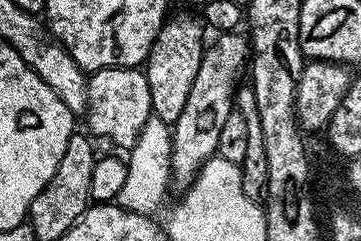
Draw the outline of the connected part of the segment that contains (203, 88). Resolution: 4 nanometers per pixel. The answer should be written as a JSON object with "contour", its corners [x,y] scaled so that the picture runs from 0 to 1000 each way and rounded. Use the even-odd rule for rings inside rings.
{"contour":[[[620,137],[598,183],[579,191],[560,237],[560,270],[548,286],[548,320],[537,320],[537,353],[526,365],[526,402],[504,452],[504,485],[474,515],[476,548],[476,726],[521,726],[532,734],[551,714],[573,660],[601,639],[609,602],[615,519],[648,477],[648,415],[659,373],[654,324],[665,311],[665,274],[693,245],[693,178],[665,137]]]}

